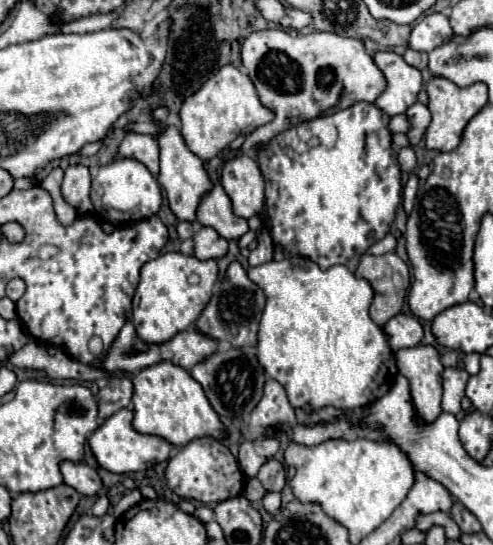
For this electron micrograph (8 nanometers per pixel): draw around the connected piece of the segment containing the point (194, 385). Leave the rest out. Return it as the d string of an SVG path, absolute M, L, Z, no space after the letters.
M161 361L133 375L133 429L159 435L173 445L185 445L201 435L223 435L223 425L209 405L201 385L171 361Z

